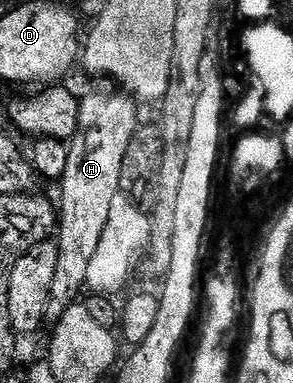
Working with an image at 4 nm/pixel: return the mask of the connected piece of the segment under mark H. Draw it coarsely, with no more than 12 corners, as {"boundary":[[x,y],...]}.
{"boundary":[[122,90],[79,102],[57,208],[51,326],[84,295],[141,124]]}

